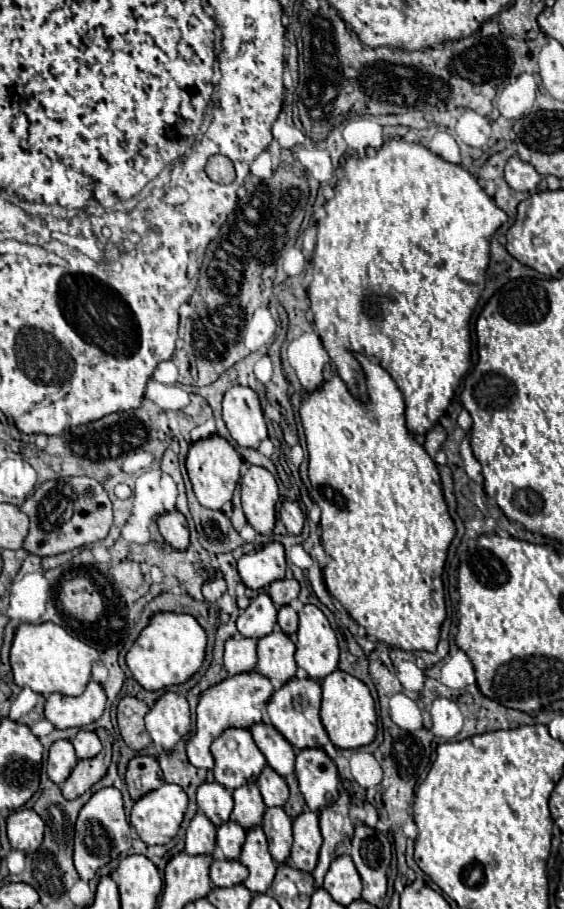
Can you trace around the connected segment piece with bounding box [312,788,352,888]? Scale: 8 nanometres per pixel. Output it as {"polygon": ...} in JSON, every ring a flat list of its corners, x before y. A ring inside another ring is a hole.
{"polygon":[[340,788,338,802,334,802,334,806,330,806,326,810,320,810,320,830,324,836,324,844,320,848,318,866,312,872,316,888,322,888,324,876,326,876,332,860,336,860,342,854,348,854,348,850,350,850,352,822,348,816,348,804,350,804,350,796,346,794,344,788]]}

